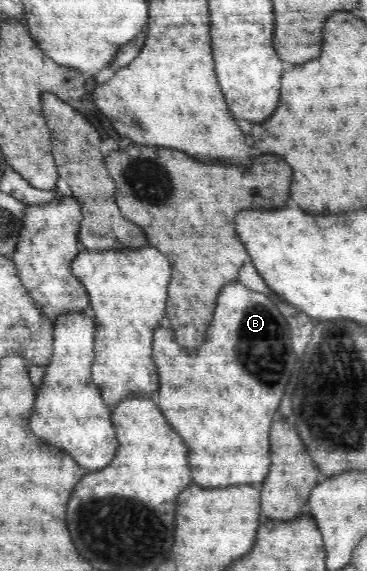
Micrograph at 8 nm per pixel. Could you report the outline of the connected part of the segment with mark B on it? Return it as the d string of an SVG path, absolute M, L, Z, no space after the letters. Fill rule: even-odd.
M232 283L232 285L226 285L222 289L222 293L217 296L216 307L214 309L212 323L210 323L210 329L208 329L208 337L206 337L206 343L202 347L198 347L196 353L186 353L180 345L176 345L174 341L174 333L168 331L168 329L156 329L154 333L154 351L153 355L156 359L155 366L159 375L159 387L157 402L162 411L164 417L168 419L168 424L172 425L176 429L176 433L182 437L182 441L186 443L188 451L190 451L190 469L192 469L192 481L198 483L202 489L218 489L218 487L230 487L230 485L254 485L254 483L263 483L266 476L268 476L271 467L271 455L270 455L270 441L268 441L268 435L270 435L270 427L272 427L272 415L278 411L278 405L282 401L282 395L284 395L284 389L290 381L290 375L292 375L292 369L296 365L296 355L292 351L291 331L290 327L285 320L285 317L277 308L276 302L272 298L260 293L258 291L252 291L251 289L244 289L240 283Z

